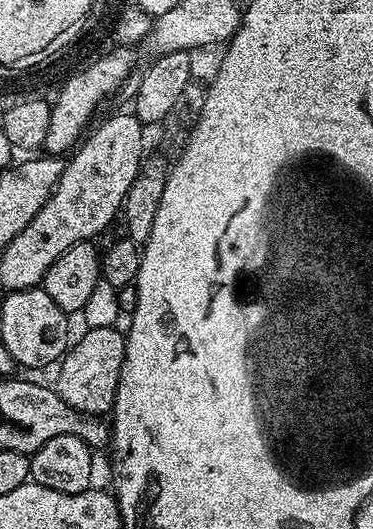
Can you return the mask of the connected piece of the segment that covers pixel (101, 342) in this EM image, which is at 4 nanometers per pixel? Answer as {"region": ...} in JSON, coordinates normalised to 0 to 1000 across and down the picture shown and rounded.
{"region":[[[255,618],[252,622],[231,620],[220,637],[188,650],[177,669],[164,677],[150,692],[153,722],[147,733],[153,745],[201,777],[239,781],[249,788],[292,784],[303,779],[308,762],[308,739],[319,732],[319,701],[330,694],[335,677],[335,629],[314,618]]]}

